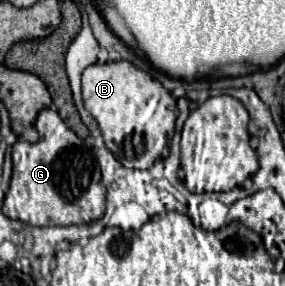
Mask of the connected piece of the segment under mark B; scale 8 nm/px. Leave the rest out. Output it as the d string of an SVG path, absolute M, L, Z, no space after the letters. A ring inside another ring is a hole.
M110 61L102 65L94 63L86 67L82 73L82 97L84 107L100 127L106 147L120 163L130 161L126 147L130 147L132 135L132 169L150 169L174 135L174 123L178 117L176 99L162 87L158 79L134 67L130 61Z

